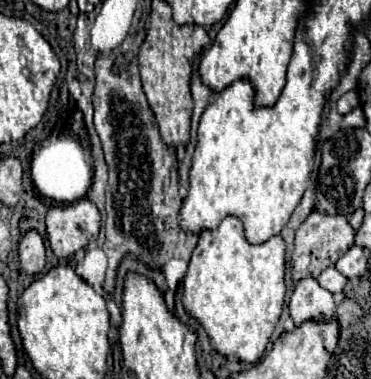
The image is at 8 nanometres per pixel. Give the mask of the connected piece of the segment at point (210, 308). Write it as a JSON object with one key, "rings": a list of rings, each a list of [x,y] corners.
{"rings":[[[228,216],[220,222],[216,230],[202,230],[198,236],[198,244],[192,252],[188,272],[184,276],[184,308],[202,324],[202,328],[208,332],[212,346],[224,354],[224,356],[236,356],[244,362],[258,362],[262,356],[274,326],[282,314],[284,306],[284,274],[286,274],[286,244],[280,234],[272,236],[264,244],[250,244],[244,236],[244,224],[236,216]]]}

